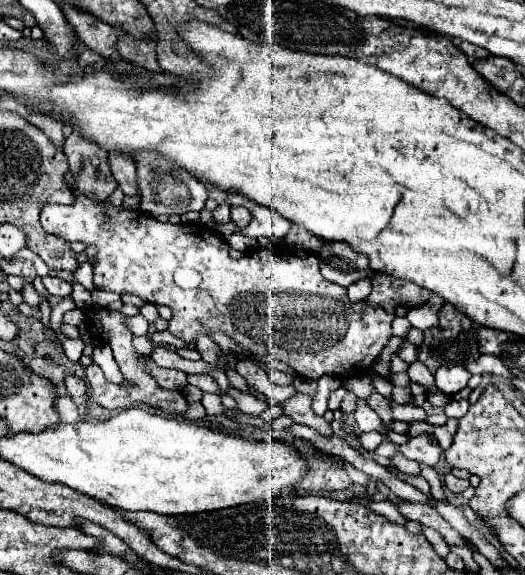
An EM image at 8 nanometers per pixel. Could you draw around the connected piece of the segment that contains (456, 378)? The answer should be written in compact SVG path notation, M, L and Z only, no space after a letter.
M440 366L436 370L436 386L444 392L444 394L456 394L462 388L466 388L468 380L470 380L470 372L464 366Z

